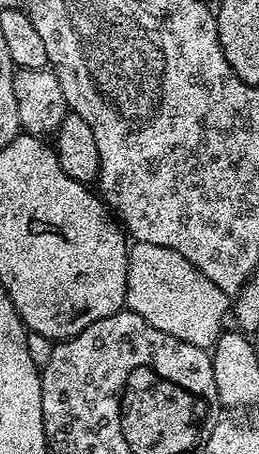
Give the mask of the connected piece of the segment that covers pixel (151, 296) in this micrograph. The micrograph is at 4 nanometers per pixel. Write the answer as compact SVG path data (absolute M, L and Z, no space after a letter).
M134 241L129 246L130 262L128 263L128 275L126 276L126 304L125 308L129 312L140 315L156 331L164 331L184 343L192 343L192 347L210 351L218 341L220 326L222 321L222 301L224 294L212 279L205 277L184 255L172 251L168 247L156 247L152 243L140 243Z

